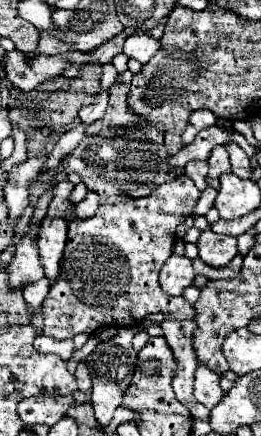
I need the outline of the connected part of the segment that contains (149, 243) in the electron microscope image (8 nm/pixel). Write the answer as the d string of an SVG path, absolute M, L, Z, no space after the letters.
M184 177L156 187L152 195L144 199L130 199L116 205L100 205L94 217L70 221L60 277L50 285L50 291L42 303L44 335L50 335L54 339L70 339L78 333L90 335L100 327L132 327L152 313L164 313L164 317L180 321L192 319L192 305L184 297L166 295L158 283L158 273L166 259L172 255L176 227L194 213L194 205L198 199L200 191L190 177Z

